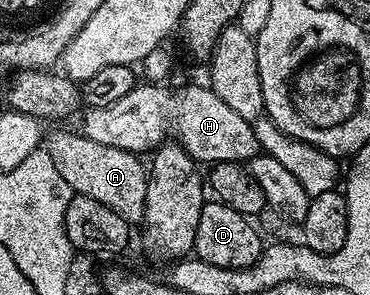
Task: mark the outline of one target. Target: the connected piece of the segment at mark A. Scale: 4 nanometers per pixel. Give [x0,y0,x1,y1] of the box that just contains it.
[44,132,148,226]

